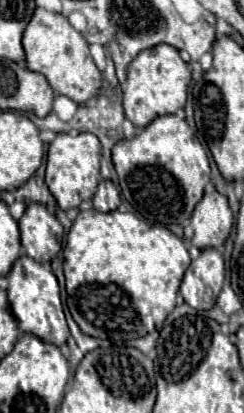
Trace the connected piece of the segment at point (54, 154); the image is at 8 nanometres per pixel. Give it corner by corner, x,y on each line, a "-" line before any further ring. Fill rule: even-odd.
59,133
47,149
47,175
45,183
49,185
51,195
57,199
57,205
67,211
71,207
79,207
83,201
93,199
97,191
99,175
99,159
101,159
101,143
91,133

